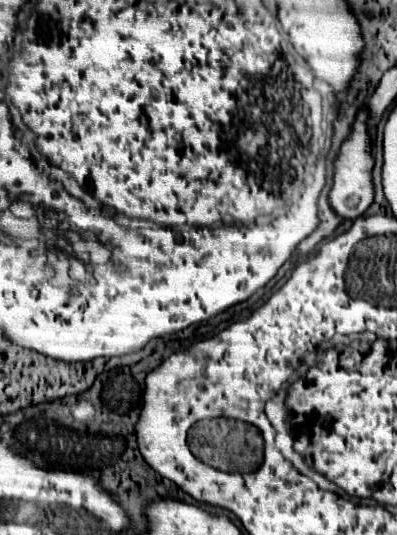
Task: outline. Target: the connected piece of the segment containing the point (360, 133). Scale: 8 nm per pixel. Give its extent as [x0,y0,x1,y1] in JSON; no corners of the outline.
[329,110,373,220]

